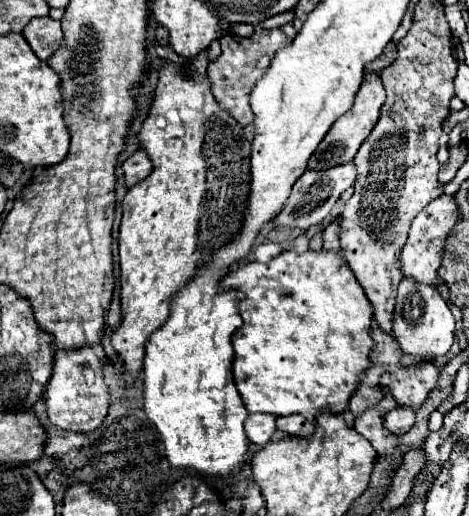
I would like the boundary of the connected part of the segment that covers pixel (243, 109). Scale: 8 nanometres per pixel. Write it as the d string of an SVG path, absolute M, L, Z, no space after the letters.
M260 26L254 30L254 34L250 38L242 38L232 32L226 32L220 38L222 52L216 60L208 62L208 76L212 80L212 92L214 92L216 100L220 102L220 106L224 110L228 110L242 126L246 126L254 120L254 112L250 108L248 98L250 98L250 92L252 92L256 80L268 70L268 64L270 64L272 56L276 54L276 50L280 50L286 44L288 44L288 38L280 32L280 28L264 30Z

